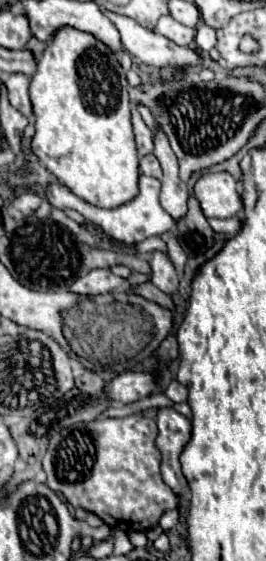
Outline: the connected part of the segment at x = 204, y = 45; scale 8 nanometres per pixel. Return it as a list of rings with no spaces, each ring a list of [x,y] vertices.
[[[200,24],[200,30],[196,34],[196,48],[202,52],[208,52],[214,44],[216,44],[216,30],[206,24]]]

